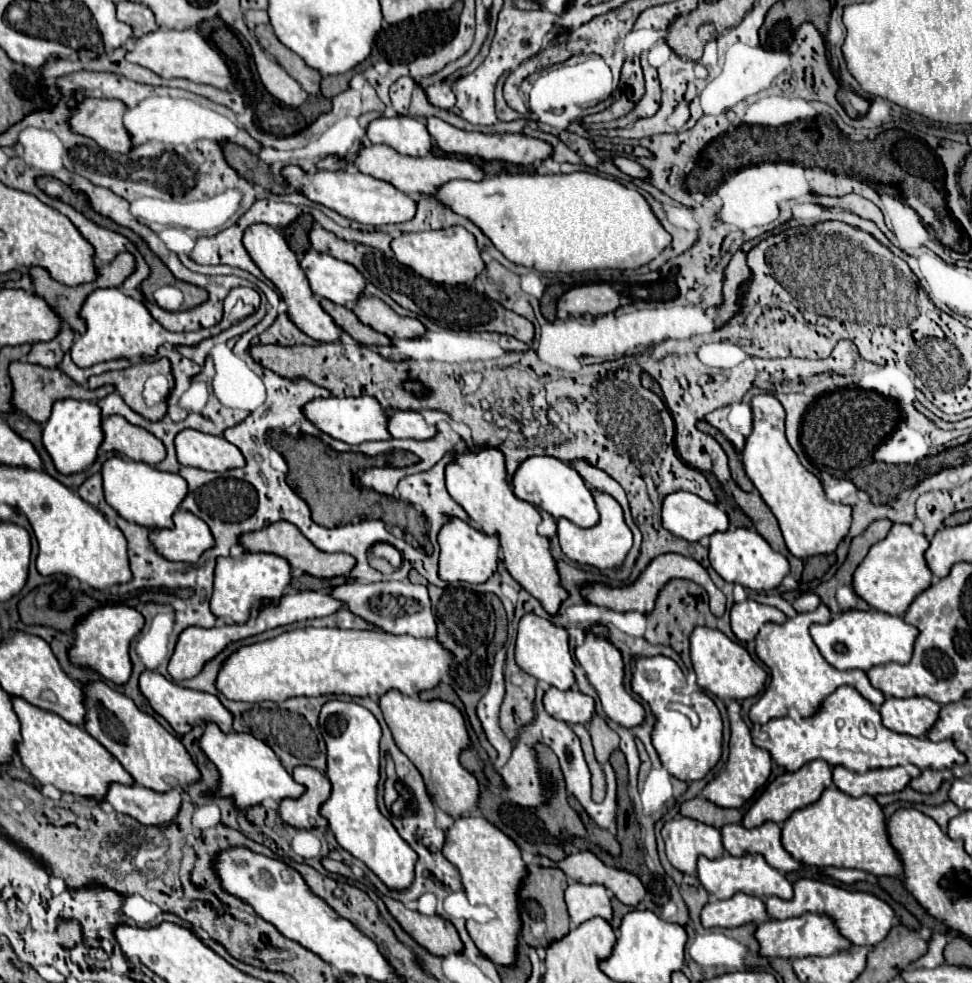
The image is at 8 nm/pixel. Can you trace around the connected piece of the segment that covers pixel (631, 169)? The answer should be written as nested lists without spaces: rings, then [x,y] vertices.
[[[612,157],[612,163],[626,175],[630,177],[636,177],[636,179],[648,179],[650,177],[650,171],[646,167],[642,167],[640,163],[628,159],[628,157]]]

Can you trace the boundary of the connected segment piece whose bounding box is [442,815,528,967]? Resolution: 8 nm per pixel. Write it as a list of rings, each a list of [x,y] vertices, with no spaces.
[[[466,815],[454,821],[446,833],[444,855],[460,871],[464,893],[472,905],[486,905],[496,911],[498,919],[494,923],[482,925],[474,919],[468,919],[466,927],[476,943],[476,947],[492,959],[496,965],[514,967],[516,965],[516,947],[522,933],[522,919],[518,911],[518,893],[524,887],[528,877],[528,865],[522,859],[520,847],[498,827],[486,821],[482,815]]]

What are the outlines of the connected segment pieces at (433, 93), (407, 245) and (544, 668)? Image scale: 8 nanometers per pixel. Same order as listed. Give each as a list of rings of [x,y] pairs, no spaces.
[[[434,83],[426,89],[426,97],[428,103],[438,107],[438,109],[452,109],[456,103],[456,97],[452,93],[452,89],[446,83]]]
[[[460,225],[438,229],[438,231],[402,233],[400,237],[392,239],[392,251],[402,265],[418,271],[418,275],[434,283],[460,285],[466,281],[474,281],[484,271],[484,261],[480,257],[476,237]]]
[[[524,615],[520,619],[518,627],[518,639],[516,639],[516,663],[520,669],[524,669],[528,675],[536,677],[538,681],[544,681],[560,691],[568,691],[574,687],[574,657],[570,653],[568,645],[568,633],[562,627],[554,627],[548,619],[542,619],[538,615]]]

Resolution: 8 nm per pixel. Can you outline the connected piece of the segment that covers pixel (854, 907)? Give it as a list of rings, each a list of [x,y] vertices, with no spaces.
[[[800,879],[794,883],[794,899],[784,901],[784,899],[766,899],[766,909],[772,919],[790,919],[790,917],[800,917],[804,913],[824,913],[836,919],[838,929],[846,939],[850,939],[854,945],[876,945],[880,943],[888,931],[894,925],[894,911],[890,909],[888,903],[882,899],[862,893],[862,891],[848,891],[842,887],[836,887],[832,883],[824,881],[812,881],[812,879]]]

